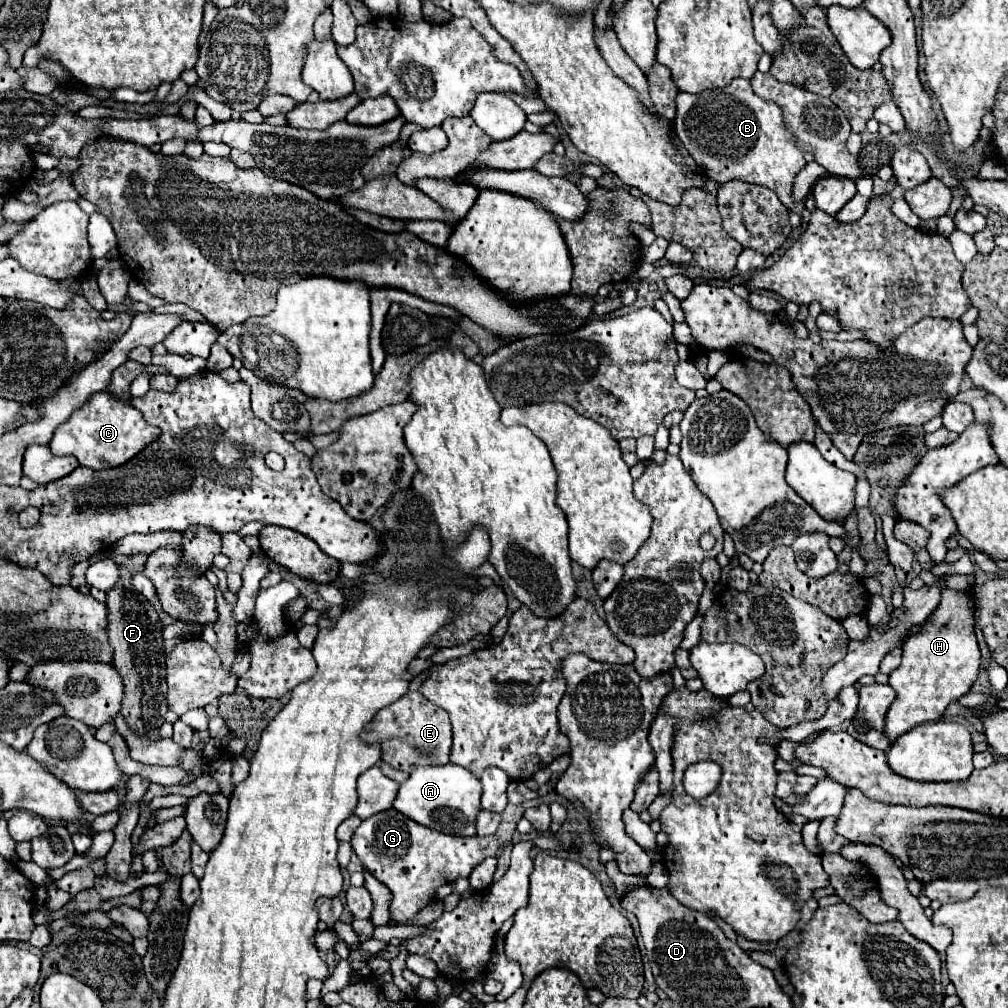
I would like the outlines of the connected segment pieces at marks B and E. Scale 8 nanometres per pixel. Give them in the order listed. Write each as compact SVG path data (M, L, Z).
M733 79L727 87L709 89L709 91L701 91L695 95L679 93L677 95L677 117L673 123L675 123L677 137L683 141L685 149L691 153L697 165L701 165L709 173L713 181L723 185L731 179L739 179L739 181L743 179L747 183L755 183L755 185L775 191L785 207L793 207L791 189L793 189L793 179L797 171L805 165L803 151L793 143L789 129L785 129L781 109L775 103L757 97L747 79Z
M419 691L405 693L377 713L377 717L363 729L361 741L365 741L365 745L377 743L381 747L381 761L405 773L411 773L419 765L445 765L449 763L451 751L449 713L427 701Z

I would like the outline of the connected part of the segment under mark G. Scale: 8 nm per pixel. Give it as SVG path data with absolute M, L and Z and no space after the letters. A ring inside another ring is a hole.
M395 809L381 811L365 819L351 839L353 851L361 859L363 867L383 881L391 893L391 919L405 923L419 909L433 901L433 893L439 885L453 883L457 877L469 877L471 871L487 857L497 855L499 839L489 837L453 837L439 831L433 831L425 825L415 823L413 819L397 813Z

